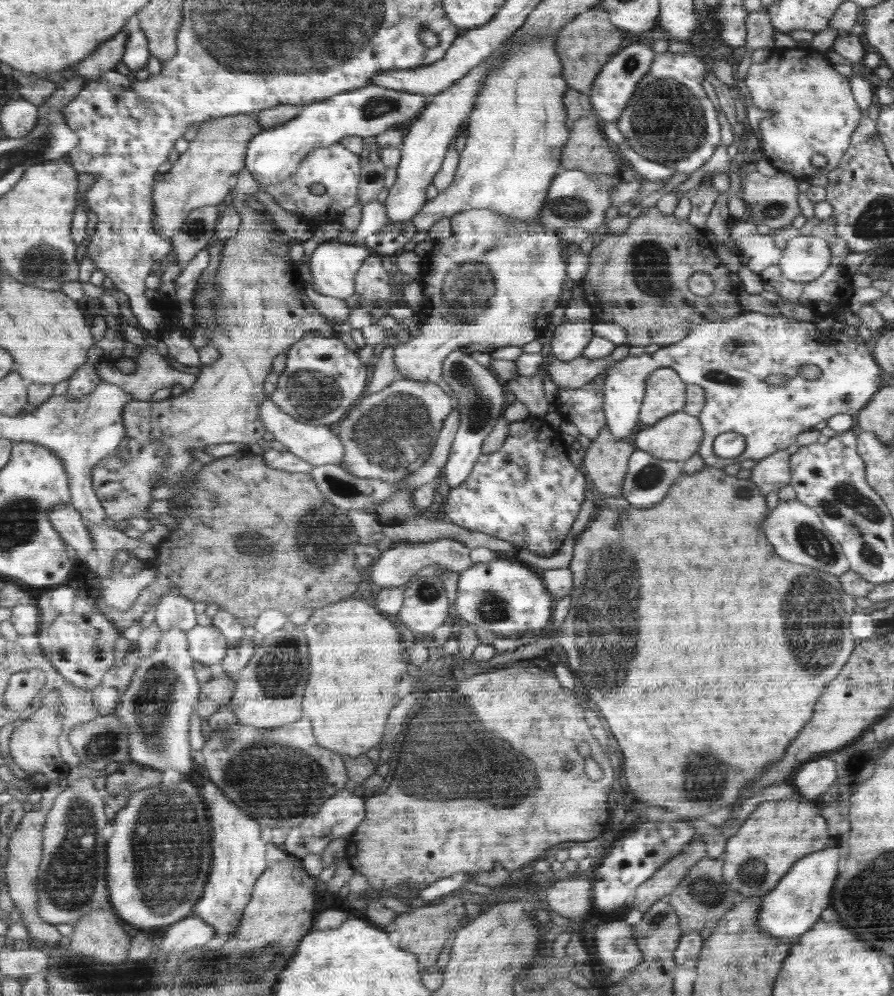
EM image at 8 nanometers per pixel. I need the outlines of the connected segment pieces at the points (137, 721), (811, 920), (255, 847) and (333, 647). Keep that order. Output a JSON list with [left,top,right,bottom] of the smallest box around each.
[[114,626,203,778],[759,848,840,942],[195,790,266,938],[303,598,412,757]]

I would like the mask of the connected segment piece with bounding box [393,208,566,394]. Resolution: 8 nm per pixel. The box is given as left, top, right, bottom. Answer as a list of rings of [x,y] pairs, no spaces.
[[[488,208],[463,211],[451,217],[450,224],[452,235],[433,242],[425,260],[426,278],[422,285],[424,310],[431,311],[433,315],[409,332],[408,342],[398,342],[393,358],[400,378],[437,383],[446,394],[453,392],[442,378],[441,370],[450,353],[455,350],[467,350],[468,354],[476,350],[490,353],[498,348],[523,347],[534,342],[548,324],[548,314],[560,306],[558,298],[561,298],[566,282],[566,262],[562,260],[560,240],[554,231],[536,224],[524,227],[524,222],[512,220],[508,225],[506,216]]]

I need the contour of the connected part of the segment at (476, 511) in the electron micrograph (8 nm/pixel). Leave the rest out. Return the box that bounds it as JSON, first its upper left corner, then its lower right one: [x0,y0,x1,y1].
[442,416,586,556]

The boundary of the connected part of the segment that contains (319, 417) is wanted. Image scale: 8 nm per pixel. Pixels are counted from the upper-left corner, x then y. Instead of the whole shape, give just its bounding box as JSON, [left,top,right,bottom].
[270,334,368,427]

